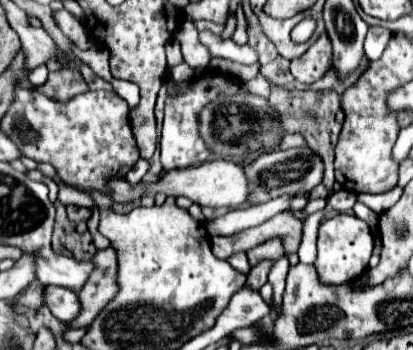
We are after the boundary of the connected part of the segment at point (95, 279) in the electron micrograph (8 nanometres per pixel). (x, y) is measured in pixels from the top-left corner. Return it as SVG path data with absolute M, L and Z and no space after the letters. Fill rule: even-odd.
M112 247L98 250L93 256L93 261L95 272L93 272L89 284L85 284L85 288L81 288L81 292L79 292L81 316L77 316L77 320L71 324L71 328L89 326L93 322L93 318L119 292L119 284L117 284L117 268L119 268L117 266L117 252Z

